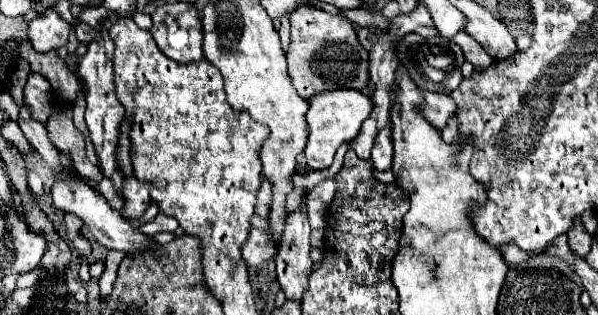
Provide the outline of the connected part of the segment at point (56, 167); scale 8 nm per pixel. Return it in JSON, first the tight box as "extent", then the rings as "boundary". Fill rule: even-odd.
{"extent":[18,105,62,177],"boundary":[[[26,105],[20,107],[20,117],[18,117],[18,125],[24,133],[24,137],[30,141],[30,145],[44,157],[44,161],[50,165],[52,173],[58,177],[58,173],[62,173],[62,167],[60,167],[60,161],[58,161],[58,149],[50,143],[48,139],[48,131],[46,131],[46,125],[34,121],[30,117],[30,109]]]}

